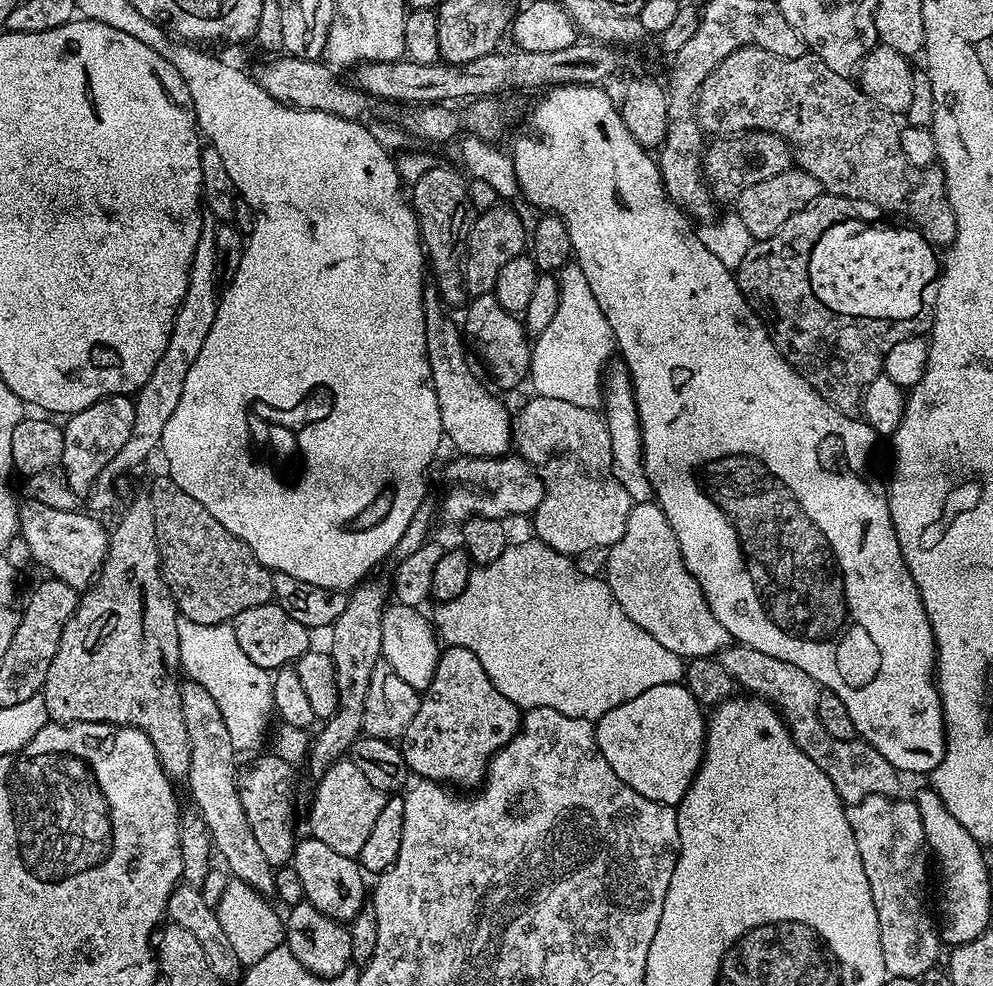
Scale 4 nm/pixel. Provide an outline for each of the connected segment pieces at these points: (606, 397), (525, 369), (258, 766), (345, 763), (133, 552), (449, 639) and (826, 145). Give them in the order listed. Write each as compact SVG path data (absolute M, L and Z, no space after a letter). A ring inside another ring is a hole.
M612 358L607 361L602 377L602 415L610 436L612 469L618 482L622 482L633 504L653 503L652 483L644 472L644 453L640 435L640 415L636 409L634 372L629 365L624 363L623 359Z
M495 295L477 296L467 305L468 313L462 320L462 332L469 341L476 343L482 359L488 363L488 372L500 388L516 388L527 381L532 366L532 354L526 339L523 323L513 313L507 312L496 301Z
M269 754L257 755L257 760L238 776L242 808L246 810L246 822L250 822L250 830L254 830L254 838L266 854L266 858L274 866L284 866L291 861L296 851L298 835L292 825L292 772L293 765L285 762L282 757Z
M341 758L330 764L323 776L315 781L316 793L312 796L312 809L308 812L308 824L312 827L311 839L326 842L330 850L337 854L359 857L362 845L370 834L386 799L385 793L378 790L354 766L354 762Z
M140 494L133 498L128 509L121 514L116 529L111 529L108 553L100 567L100 574L79 597L72 616L66 622L60 645L44 679L42 695L46 710L57 724L77 724L81 720L142 730L156 747L156 756L169 777L187 777L192 761L190 738L182 718L180 684L168 673L168 668L176 668L179 664L178 613L160 573L154 506L147 494Z
M529 538L525 544L509 543L505 547L504 553L498 558L494 558L494 562L477 567L473 571L472 575L468 577L466 590L462 590L462 594L458 594L458 598L445 600L435 605L437 607L436 616L434 615L435 631L442 637L445 645L453 648L469 648L478 658L478 662L482 662L482 670L486 670L490 682L494 682L497 690L506 694L506 698L510 698L510 702L514 702L524 710L549 708L558 710L558 714L566 714L570 718L582 718L595 722L602 718L602 714L614 710L614 706L622 706L622 702L630 702L630 698L638 698L638 694L646 694L646 690L652 689L653 686L681 683L686 667L682 657L666 650L666 646L662 646L662 642L658 642L658 638L646 634L646 630L642 630L642 626L638 626L638 622L630 622L630 618L626 618L626 610L622 610L622 606L618 606L607 579L595 580L592 576L583 576L582 573L576 572L572 563L573 561L569 557L560 555L552 548L547 548L535 538Z
M739 48L734 50L734 54L727 56L702 82L699 92L696 94L696 115L694 120L705 133L711 134L713 132L711 135L716 138L728 138L733 134L754 131L769 132L777 136L779 140L784 141L792 149L795 167L799 171L808 172L813 176L820 183L821 189L825 193L833 196L845 196L853 202L860 203L861 200L864 204L873 204L874 207L881 208L882 211L889 212L892 216L901 216L904 219L901 221L907 222L916 231L921 232L927 238L929 244L933 246L941 246L940 244L944 244L943 246L951 245L952 241L956 239L956 215L944 191L943 175L939 171L932 172L933 170L914 168L908 163L907 158L902 154L900 128L898 123L896 124L897 117L886 109L880 108L871 97L862 91L861 87L858 87L855 83L852 85L850 81L851 79L848 76L843 76L834 70L830 70L830 66L826 66L826 62L822 62L811 54L787 60L786 58L778 58L761 48Z

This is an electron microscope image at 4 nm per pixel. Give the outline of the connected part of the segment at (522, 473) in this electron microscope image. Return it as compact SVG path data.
M464 456L456 458L448 468L448 476L452 479L452 489L444 500L444 508L457 522L463 522L473 516L482 516L485 520L503 521L504 516L520 516L523 512L535 513L544 497L544 483L531 466L519 458L477 458Z

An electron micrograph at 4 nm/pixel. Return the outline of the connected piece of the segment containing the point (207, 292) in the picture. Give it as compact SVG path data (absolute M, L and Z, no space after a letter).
M211 214L204 216L202 230L198 238L198 246L194 250L192 269L188 275L186 294L182 298L182 306L174 318L170 342L166 342L166 351L162 353L162 358L158 358L158 366L154 366L154 374L150 374L150 378L146 378L146 382L140 387L140 391L135 393L134 426L130 430L130 438L126 438L126 446L122 446L122 450L118 450L116 457L104 467L102 474L96 480L95 488L86 497L86 503L89 504L87 507L93 513L101 514L100 512L106 511L115 502L116 479L124 471L138 467L155 448L157 451L161 447L162 430L166 430L166 422L170 422L170 414L174 414L174 409L178 406L178 398L182 398L182 385L186 382L186 374L190 374L190 366L194 366L194 358L198 358L199 352L202 351L202 342L206 342L206 334L210 334L210 326L214 326L214 314L216 313L216 305L218 303L218 288L216 292L218 275L215 264L215 234L217 227L218 221L215 216Z

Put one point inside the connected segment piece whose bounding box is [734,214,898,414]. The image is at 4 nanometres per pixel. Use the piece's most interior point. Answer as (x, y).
(839, 353)

